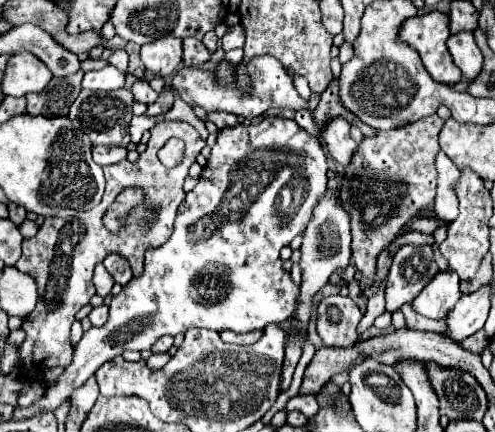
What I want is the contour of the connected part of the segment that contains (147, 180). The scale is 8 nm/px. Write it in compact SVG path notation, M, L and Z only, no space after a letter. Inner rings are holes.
M158 121L150 129L152 137L148 141L148 149L138 157L136 163L124 159L120 163L104 167L106 175L106 191L94 209L86 213L78 213L76 217L64 221L60 217L48 217L38 235L32 239L24 239L22 243L22 257L18 259L16 267L28 275L32 275L38 283L38 293L40 301L36 309L24 319L22 331L26 333L26 339L22 345L18 345L18 357L20 357L20 369L26 373L42 373L52 367L68 367L74 357L74 345L70 343L70 327L76 319L76 313L90 303L92 295L96 293L94 283L92 283L92 271L96 263L102 263L108 253L120 253L130 261L134 277L140 277L144 271L144 251L150 247L160 247L162 243L168 241L172 235L172 223L178 211L178 205L184 201L184 189L182 183L188 175L190 165L196 161L196 155L202 151L206 145L198 131L184 123L184 121ZM178 137L186 141L186 157L184 163L178 165L176 169L166 169L158 161L158 149L170 139ZM126 187L140 187L146 191L148 199L144 205L140 205L134 215L130 229L128 225L122 227L120 233L110 233L102 225L102 215L106 213L108 205L116 199L116 195L126 189ZM66 247L70 247L70 257L66 255ZM34 365L44 365L44 367L30 367Z

